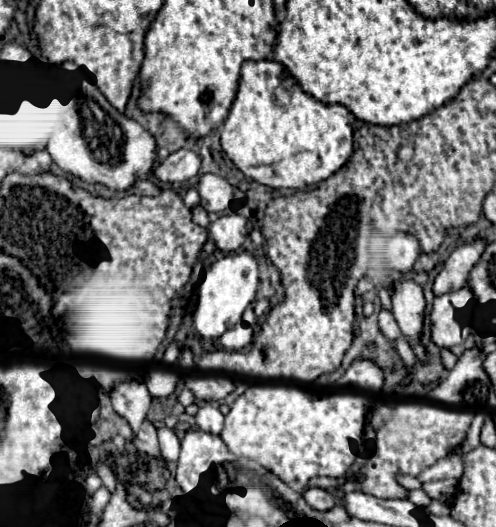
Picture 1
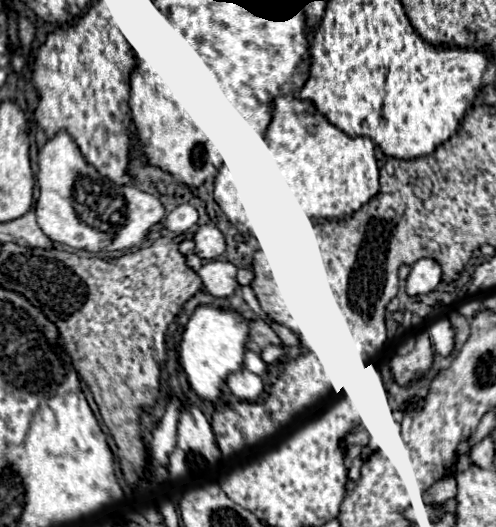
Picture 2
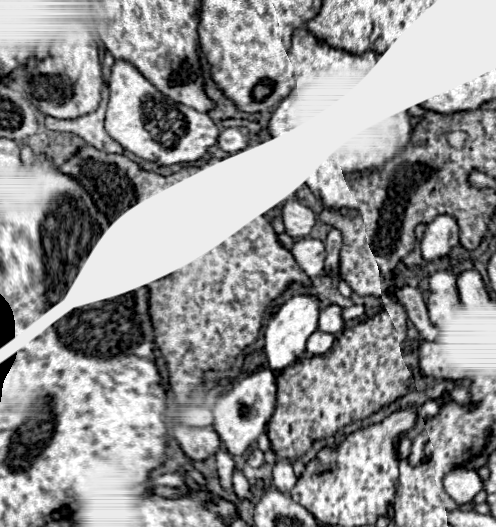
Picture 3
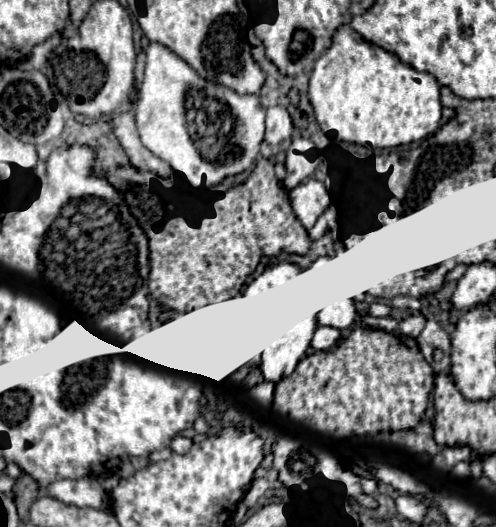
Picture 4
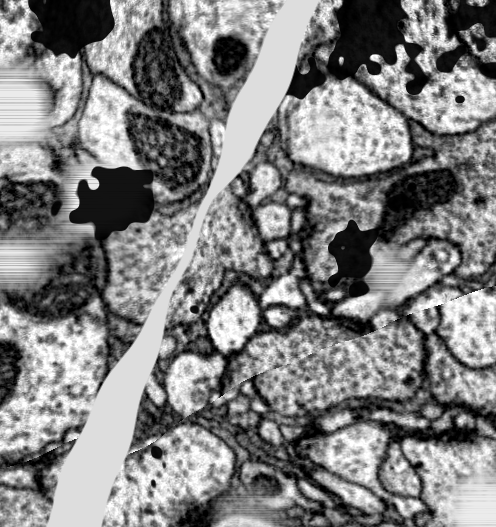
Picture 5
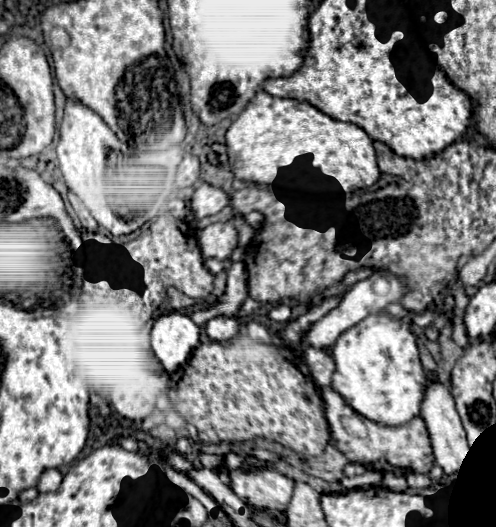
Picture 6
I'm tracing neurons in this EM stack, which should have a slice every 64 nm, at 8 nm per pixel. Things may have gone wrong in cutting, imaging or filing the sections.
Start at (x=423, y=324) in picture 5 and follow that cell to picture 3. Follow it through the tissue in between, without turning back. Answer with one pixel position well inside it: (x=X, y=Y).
(x=412, y=298)

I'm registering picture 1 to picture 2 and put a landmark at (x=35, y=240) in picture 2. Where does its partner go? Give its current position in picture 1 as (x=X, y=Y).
(x=50, y=180)

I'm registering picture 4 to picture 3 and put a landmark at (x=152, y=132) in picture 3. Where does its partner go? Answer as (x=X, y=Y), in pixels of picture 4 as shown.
(x=191, y=129)

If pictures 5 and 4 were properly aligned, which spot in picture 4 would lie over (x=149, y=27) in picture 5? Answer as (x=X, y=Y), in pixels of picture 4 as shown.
(x=225, y=7)

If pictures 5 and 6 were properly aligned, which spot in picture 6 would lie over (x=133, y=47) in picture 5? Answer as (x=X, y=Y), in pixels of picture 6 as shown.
(x=120, y=69)

